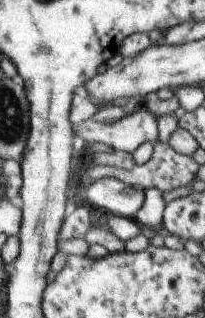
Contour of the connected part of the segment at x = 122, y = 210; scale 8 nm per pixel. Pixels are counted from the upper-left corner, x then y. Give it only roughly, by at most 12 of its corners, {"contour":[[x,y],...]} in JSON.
{"contour":[[116,178],[85,188],[85,203],[135,218],[143,189]]}

